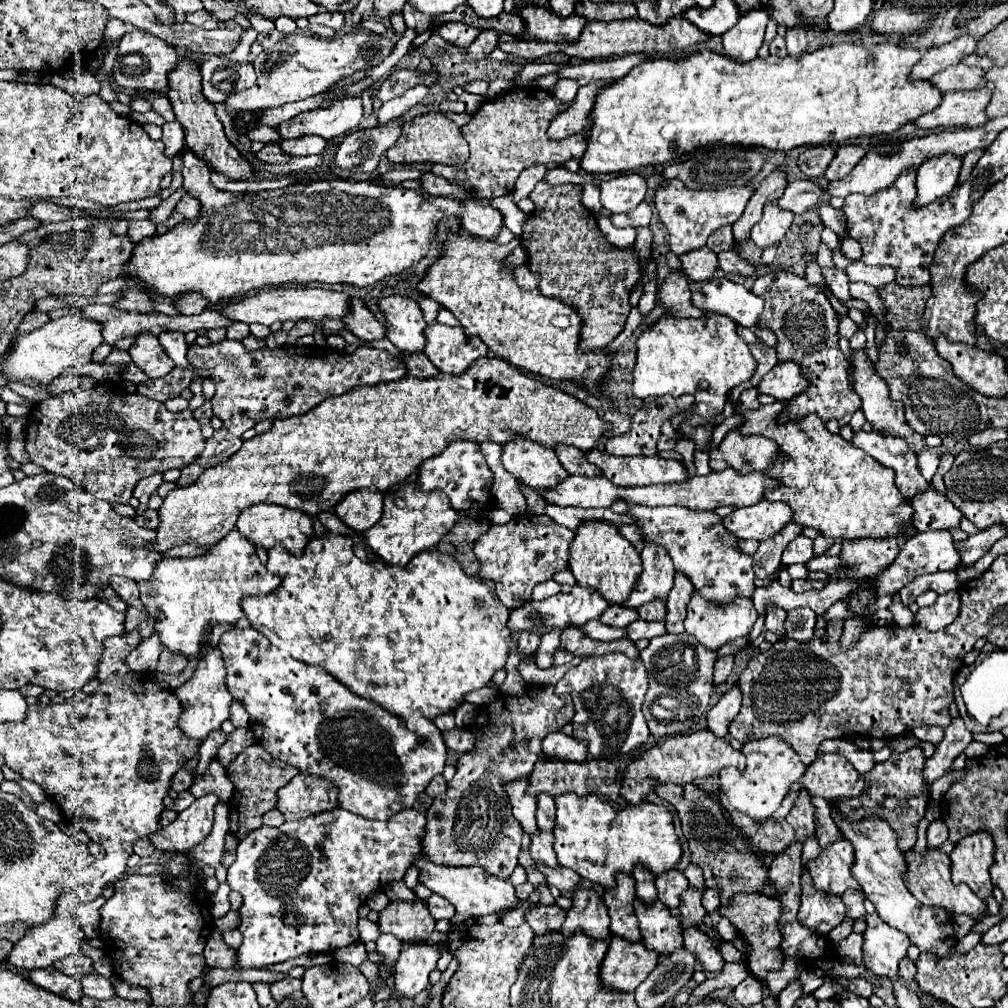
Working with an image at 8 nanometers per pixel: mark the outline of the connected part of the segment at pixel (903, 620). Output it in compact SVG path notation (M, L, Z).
M898 593L894 595L894 601L888 607L888 611L894 615L894 621L896 621L898 627L910 627L914 623L914 613L906 605L902 604Z

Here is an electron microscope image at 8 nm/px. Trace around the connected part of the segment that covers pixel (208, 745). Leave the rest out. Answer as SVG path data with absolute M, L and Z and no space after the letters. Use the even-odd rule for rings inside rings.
M216 729L216 733L210 733L202 745L200 745L200 757L198 757L198 767L196 767L196 773L204 773L208 769L208 763L216 757L216 751L218 747L226 741L226 735L222 733L222 729Z

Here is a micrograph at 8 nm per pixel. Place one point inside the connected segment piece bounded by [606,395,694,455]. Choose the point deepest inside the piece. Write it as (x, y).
(641, 438)

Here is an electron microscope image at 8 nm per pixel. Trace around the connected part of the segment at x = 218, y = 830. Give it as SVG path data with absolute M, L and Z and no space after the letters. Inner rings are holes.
M218 803L214 809L214 829L212 833L200 843L196 845L196 849L192 849L192 853L188 853L190 859L194 859L196 865L204 867L204 865L214 865L216 867L216 879L220 883L226 881L226 869L220 865L220 857L224 851L224 837L228 833L228 805L226 803Z

